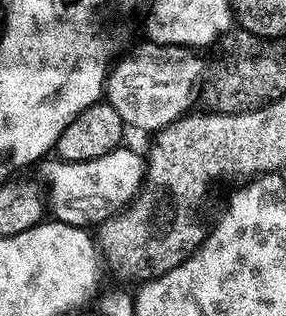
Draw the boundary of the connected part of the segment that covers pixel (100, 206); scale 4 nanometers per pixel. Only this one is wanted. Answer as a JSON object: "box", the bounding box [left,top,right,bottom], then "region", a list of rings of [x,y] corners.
{"box":[44,149,146,229],"region":[[[128,149],[107,153],[107,157],[99,157],[99,161],[52,162],[44,164],[45,179],[49,182],[48,210],[56,222],[82,229],[88,228],[88,223],[100,225],[114,215],[120,215],[137,198],[137,192],[145,182],[146,160]]]}

